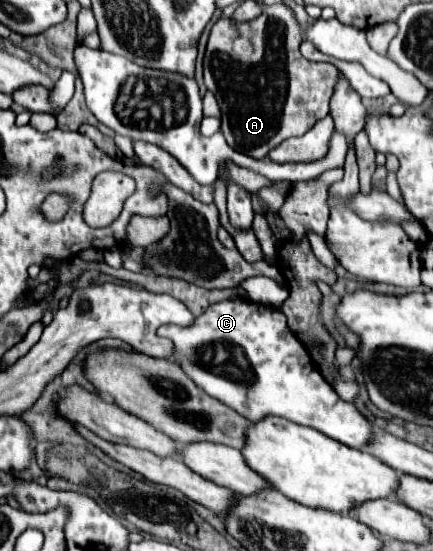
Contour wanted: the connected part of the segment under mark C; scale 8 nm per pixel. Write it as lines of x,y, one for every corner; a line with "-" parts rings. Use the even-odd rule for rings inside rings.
247,299
235,301
221,301
209,307
201,317
197,317
195,325
191,327
177,327
177,325
163,325
159,335
169,337
175,343
175,357
173,361
183,367
183,371
211,397
219,399
221,403
233,407
253,423
265,417
283,417
297,425
313,427
335,441
353,447
353,449
367,449
369,441
373,439
373,423
363,417
353,403
345,403
333,391
333,387
323,379
319,365
311,359
305,345
297,339
297,335
287,327
285,315
261,303
253,303

